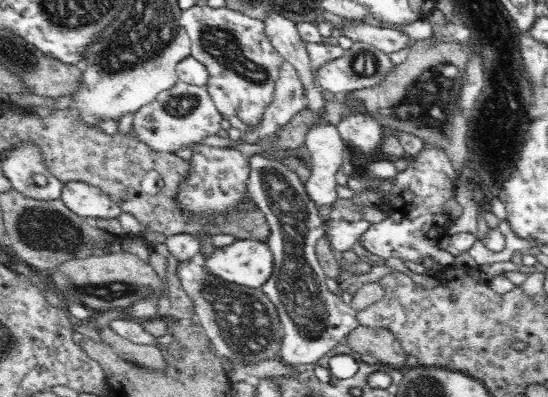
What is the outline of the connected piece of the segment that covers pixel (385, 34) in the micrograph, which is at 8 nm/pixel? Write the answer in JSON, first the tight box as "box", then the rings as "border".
{"box":[343,21,414,55],"border":[[[354,21],[350,26],[347,26],[344,29],[343,36],[350,38],[353,42],[370,43],[379,51],[388,55],[396,51],[403,51],[414,43],[414,39],[410,35],[406,35],[404,31],[364,25],[360,21]]]}

